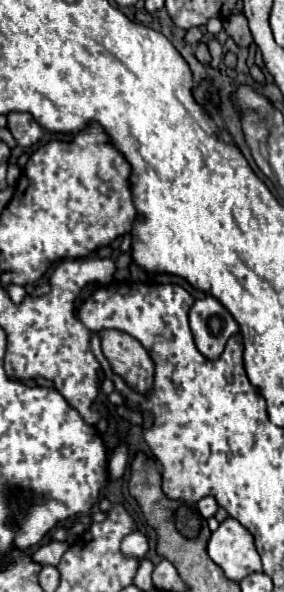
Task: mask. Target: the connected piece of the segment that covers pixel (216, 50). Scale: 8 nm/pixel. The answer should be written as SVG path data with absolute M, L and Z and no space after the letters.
M212 38L212 40L208 42L208 48L210 48L210 54L212 54L212 62L210 62L210 66L212 66L212 68L216 68L216 66L220 64L222 56L224 56L222 46L220 46L220 42L218 42L216 38Z

